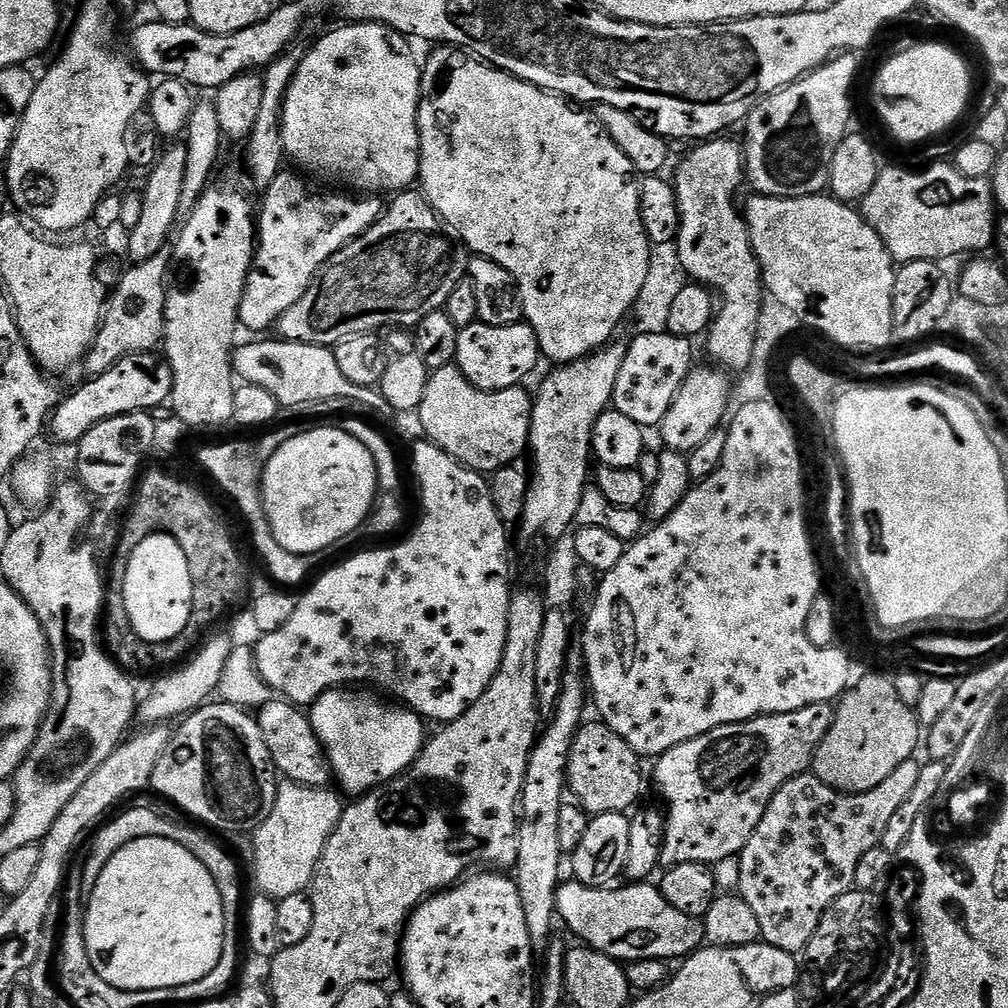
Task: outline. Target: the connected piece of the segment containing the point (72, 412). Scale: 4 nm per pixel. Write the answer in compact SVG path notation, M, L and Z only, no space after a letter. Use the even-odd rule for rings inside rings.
M134 352L130 356L124 356L117 364L110 366L106 374L85 379L85 384L77 392L72 392L68 397L57 403L50 416L50 432L57 436L64 444L75 445L98 422L106 418L114 418L131 412L143 412L160 405L167 405L172 394L172 369L159 355L152 352Z

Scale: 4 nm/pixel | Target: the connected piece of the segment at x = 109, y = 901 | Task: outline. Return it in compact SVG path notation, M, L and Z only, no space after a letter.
M147 836L122 846L122 850L106 862L106 870L102 870L94 890L87 893L83 915L84 941L90 962L101 978L119 992L190 986L206 978L224 953L222 894L218 894L210 870L206 870L190 850L166 838Z

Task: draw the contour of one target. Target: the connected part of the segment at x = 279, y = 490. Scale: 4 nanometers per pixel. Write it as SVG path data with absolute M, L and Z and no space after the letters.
M343 427L312 428L309 432L300 432L297 436L289 435L284 445L264 466L264 478L260 482L260 495L264 501L264 513L268 515L270 530L287 552L299 556L316 556L327 548L335 546L339 540L347 538L351 532L360 528L364 519L369 519L376 503L378 474L370 450L358 442Z

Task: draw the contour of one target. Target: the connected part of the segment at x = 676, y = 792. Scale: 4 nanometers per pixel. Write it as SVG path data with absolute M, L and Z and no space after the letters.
M815 704L790 714L759 716L710 730L704 736L682 742L674 746L674 750L666 750L666 754L659 756L652 776L656 779L657 790L668 803L664 842L660 845L661 865L665 869L686 862L711 866L722 858L739 856L758 822L762 822L762 814L766 814L766 806L770 806L776 791L790 778L803 776L811 769L818 746L830 730L833 715L832 704Z

